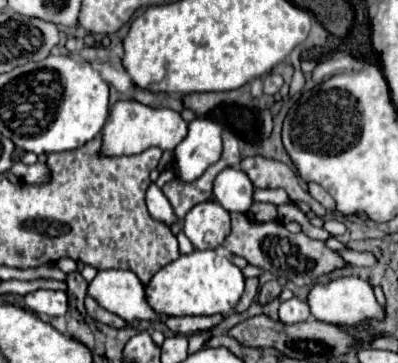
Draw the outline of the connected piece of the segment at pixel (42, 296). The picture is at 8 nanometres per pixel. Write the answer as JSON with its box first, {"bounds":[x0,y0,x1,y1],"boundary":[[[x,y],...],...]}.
{"bounds":[24,290,68,318],"boundary":[[[36,290],[36,292],[24,296],[24,306],[42,318],[54,318],[54,316],[66,314],[68,298],[66,298],[66,292]]]}

